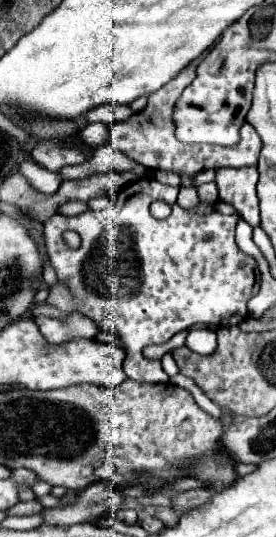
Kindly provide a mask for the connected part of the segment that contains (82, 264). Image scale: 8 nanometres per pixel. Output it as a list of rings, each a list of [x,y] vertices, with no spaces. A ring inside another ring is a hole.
[[[140,179],[128,184],[122,189],[126,189],[126,191],[120,192],[120,194],[117,195],[114,206],[110,206],[110,208],[104,208],[104,210],[100,210],[100,212],[88,210],[88,212],[84,212],[82,216],[74,216],[74,218],[64,218],[64,216],[56,214],[54,218],[46,220],[46,222],[44,222],[46,248],[48,248],[50,262],[52,262],[54,270],[56,270],[56,274],[58,274],[58,280],[64,282],[64,284],[74,292],[74,296],[78,298],[78,312],[82,312],[84,316],[92,318],[94,322],[98,322],[98,326],[100,326],[102,330],[112,332],[116,338],[120,338],[120,340],[126,344],[126,348],[128,348],[128,356],[126,356],[126,360],[124,360],[124,372],[126,372],[126,376],[132,378],[132,380],[138,380],[138,382],[168,382],[168,374],[162,370],[162,362],[160,362],[160,360],[148,360],[148,358],[144,356],[144,348],[150,346],[150,344],[164,344],[164,342],[168,342],[176,332],[180,332],[180,330],[184,330],[184,328],[188,328],[188,326],[192,326],[192,324],[200,324],[200,326],[230,326],[230,324],[240,324],[240,322],[244,322],[244,320],[246,320],[246,314],[248,314],[246,304],[248,304],[248,300],[254,296],[254,286],[256,286],[256,278],[258,278],[258,262],[256,262],[252,256],[244,254],[244,252],[238,248],[236,240],[234,240],[234,228],[236,228],[238,216],[224,216],[224,214],[220,214],[220,212],[216,212],[216,210],[214,210],[214,212],[208,212],[208,214],[198,214],[198,212],[194,212],[194,210],[184,210],[184,208],[180,208],[180,206],[176,204],[178,188],[176,188],[176,186],[168,186],[168,184],[162,184],[162,182],[146,182],[146,179]],[[154,200],[166,200],[166,202],[172,206],[172,214],[170,214],[168,218],[164,218],[164,220],[154,218],[154,216],[150,214],[150,204],[152,204]],[[66,230],[74,230],[74,232],[80,234],[80,238],[82,238],[80,248],[70,250],[70,246],[66,246],[66,242],[64,242],[64,238],[62,238],[62,234],[64,234]]]

